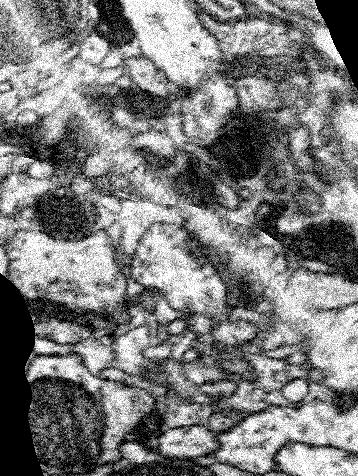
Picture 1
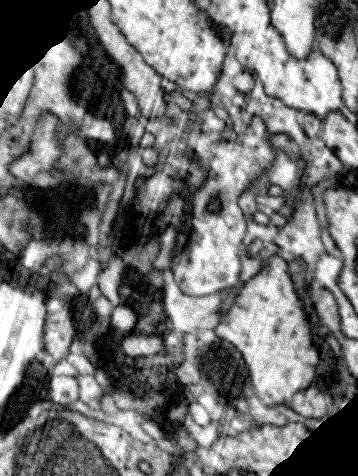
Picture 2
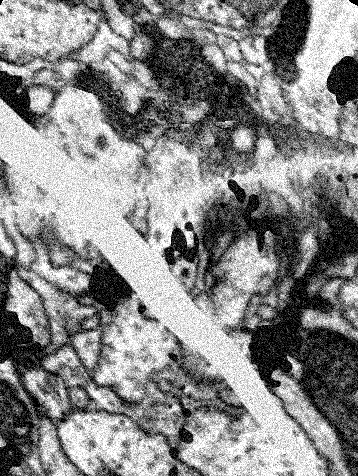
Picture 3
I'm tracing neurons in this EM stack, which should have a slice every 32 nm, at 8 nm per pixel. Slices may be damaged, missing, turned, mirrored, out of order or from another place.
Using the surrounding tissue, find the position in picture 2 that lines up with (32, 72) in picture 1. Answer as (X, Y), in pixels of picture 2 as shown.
(118, 451)

